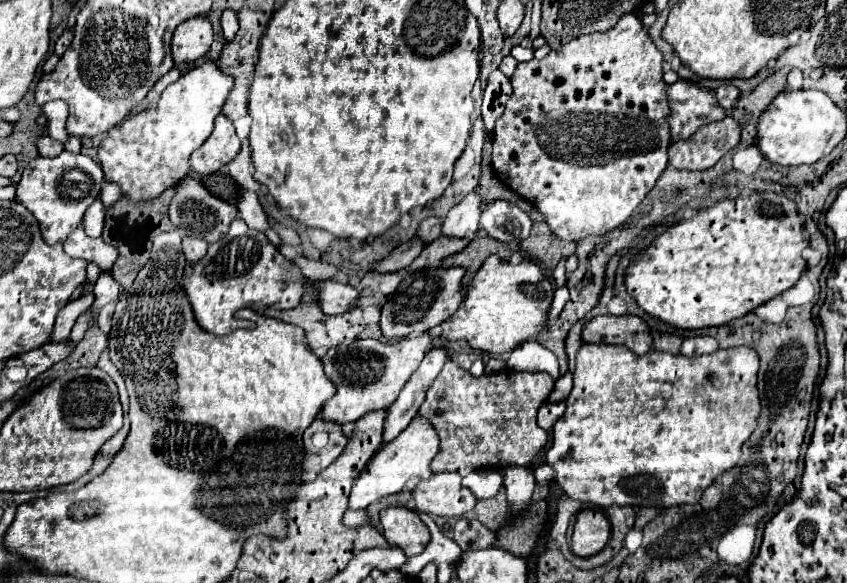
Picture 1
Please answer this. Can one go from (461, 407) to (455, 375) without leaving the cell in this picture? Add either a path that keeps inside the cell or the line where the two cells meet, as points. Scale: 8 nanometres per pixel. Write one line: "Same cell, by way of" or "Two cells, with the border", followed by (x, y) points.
Same cell, by way of (464, 400), (457, 383)

